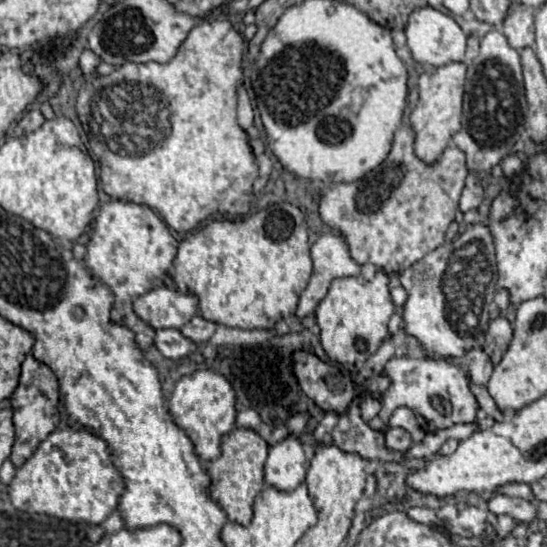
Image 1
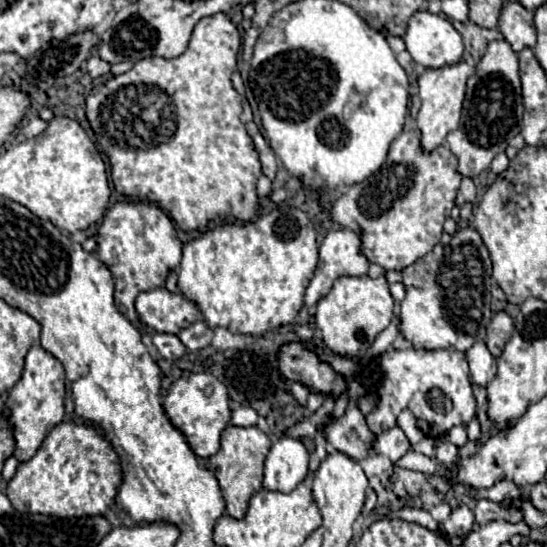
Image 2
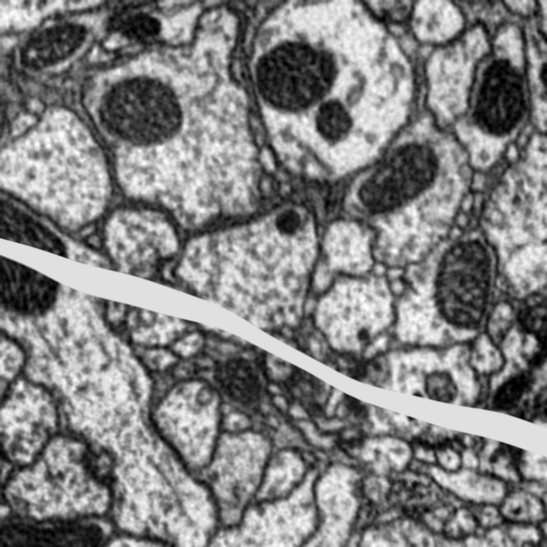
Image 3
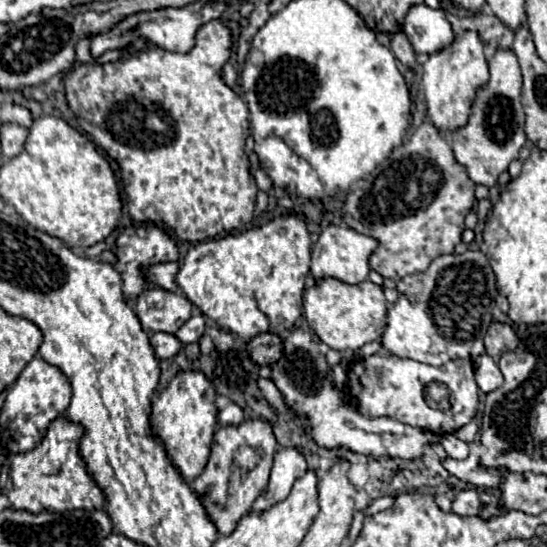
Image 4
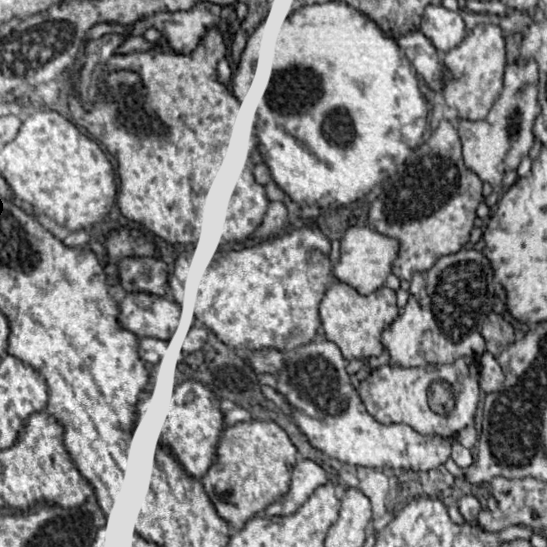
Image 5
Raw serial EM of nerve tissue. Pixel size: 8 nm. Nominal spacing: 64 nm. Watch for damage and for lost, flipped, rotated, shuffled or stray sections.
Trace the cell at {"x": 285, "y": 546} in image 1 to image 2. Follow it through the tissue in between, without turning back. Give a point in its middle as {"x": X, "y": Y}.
{"x": 277, "y": 524}

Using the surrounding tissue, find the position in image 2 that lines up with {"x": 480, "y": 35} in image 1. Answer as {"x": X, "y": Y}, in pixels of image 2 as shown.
{"x": 480, "y": 42}

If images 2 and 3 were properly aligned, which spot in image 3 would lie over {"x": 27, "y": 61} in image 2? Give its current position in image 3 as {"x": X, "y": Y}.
{"x": 22, "y": 49}

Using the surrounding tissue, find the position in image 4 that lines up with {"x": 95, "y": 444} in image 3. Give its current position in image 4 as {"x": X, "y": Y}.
{"x": 98, "y": 433}

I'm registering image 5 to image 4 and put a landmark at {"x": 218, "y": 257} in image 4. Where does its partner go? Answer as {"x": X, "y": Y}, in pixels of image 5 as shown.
{"x": 224, "y": 267}

